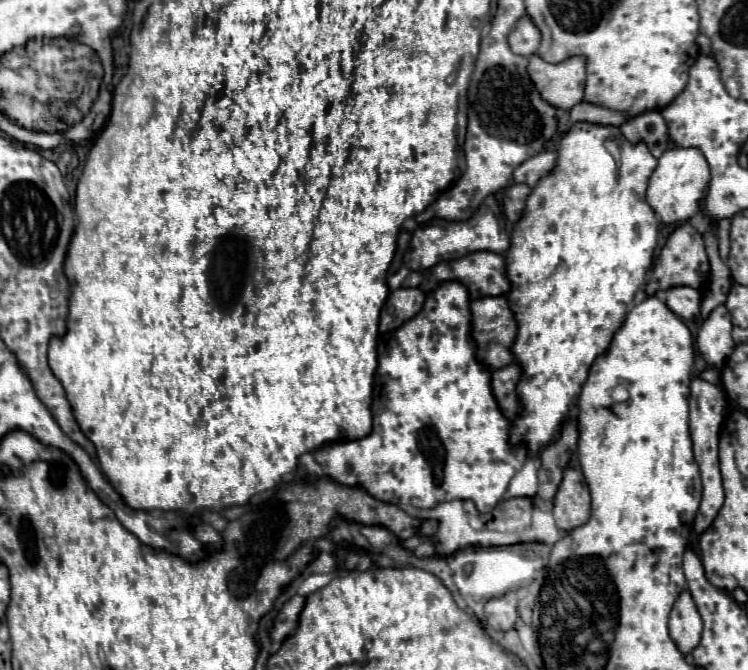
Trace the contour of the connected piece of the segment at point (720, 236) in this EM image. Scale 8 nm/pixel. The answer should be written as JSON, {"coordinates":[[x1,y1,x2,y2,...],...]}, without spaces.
{"coordinates":[[723,218,719,222,719,230,717,230,717,240,719,240,719,254,725,258,729,254,729,226,731,222,727,218]]}

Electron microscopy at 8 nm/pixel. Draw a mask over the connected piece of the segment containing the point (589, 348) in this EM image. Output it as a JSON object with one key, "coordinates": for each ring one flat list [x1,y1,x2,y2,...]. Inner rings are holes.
{"coordinates":[[591,122,573,124,559,142,551,176,539,180,533,188,527,198,525,214,513,230,511,248,505,254,507,278,511,282,507,300,519,324,513,354,523,368,523,376,517,384,523,414,513,422,511,442,525,444,531,454,537,454,557,438,561,422,579,396,593,360,609,348,613,334,621,326,627,312,625,304,631,304,645,284,659,232,657,216,645,200,647,182,655,166,657,158,649,152,647,144,631,144,617,128],[607,136,617,140,619,158,611,156,605,148,603,142]]}

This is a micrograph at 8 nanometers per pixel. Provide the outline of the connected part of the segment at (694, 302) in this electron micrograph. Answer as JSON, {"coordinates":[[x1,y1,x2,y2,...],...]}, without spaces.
{"coordinates":[[675,286,663,292,665,304,685,320,697,320,701,314,701,290,691,286]]}

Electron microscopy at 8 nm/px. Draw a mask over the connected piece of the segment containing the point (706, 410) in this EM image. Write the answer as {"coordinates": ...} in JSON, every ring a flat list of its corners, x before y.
{"coordinates":[[695,378,691,382,691,398,689,398,689,410,691,410,691,420,689,420,689,428,691,428,691,438,693,438,693,452,695,452,695,460,701,468,701,480,703,480,703,498,701,498,701,506,699,512,695,516,693,528,697,534,701,534,703,530,707,530,713,522,713,518,717,516,719,508,723,506,723,484,721,484,721,472,719,472,719,458,717,458,717,442,719,442,719,426,723,420,723,410,725,410,727,398,725,392,721,390,721,386,713,386,701,378]]}

